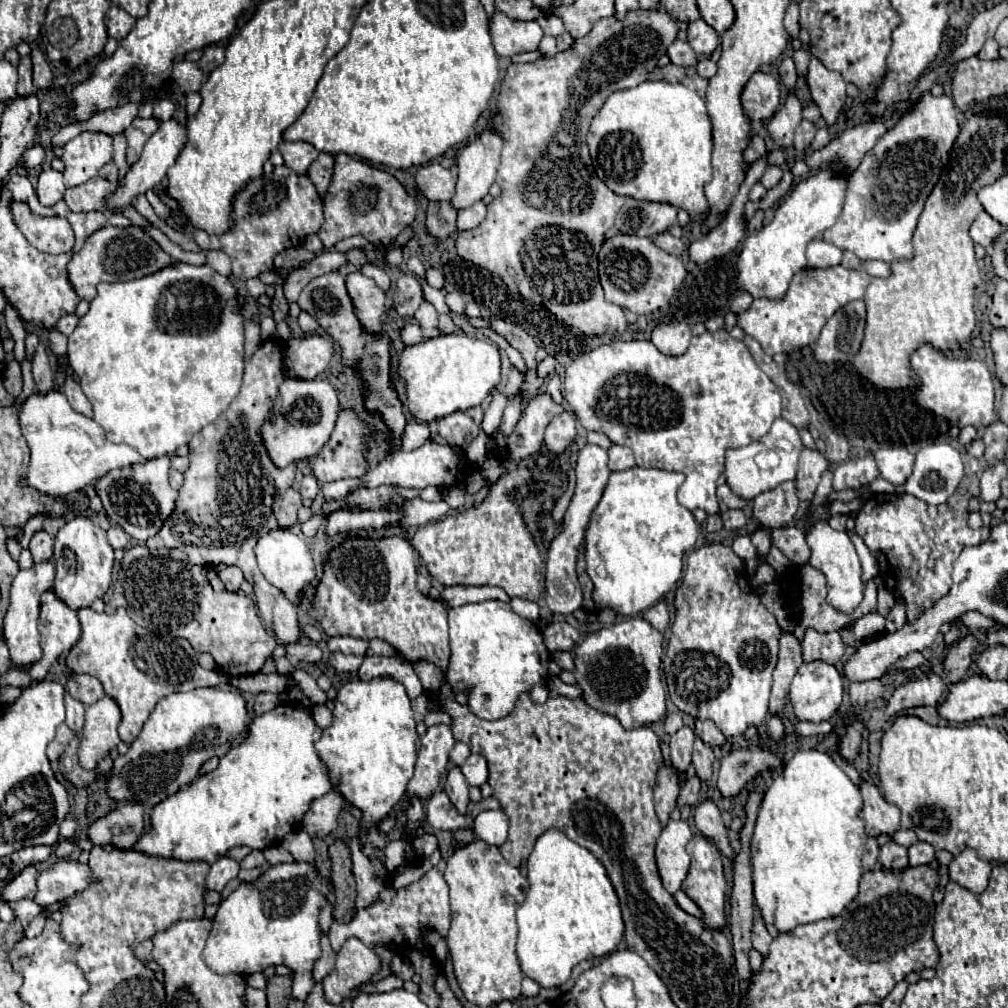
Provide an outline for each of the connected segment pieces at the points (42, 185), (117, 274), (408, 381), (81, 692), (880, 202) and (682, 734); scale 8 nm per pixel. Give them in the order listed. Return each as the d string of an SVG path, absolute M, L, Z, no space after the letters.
M48 169L48 171L40 173L36 193L38 193L38 199L42 205L46 205L46 207L56 205L64 197L64 191L66 191L66 187L64 187L64 179L62 179L60 171Z
M106 225L100 231L92 233L88 237L88 241L84 243L84 247L72 257L72 261L68 263L68 275L70 275L70 283L74 287L74 291L78 293L78 297L82 299L94 299L96 297L96 285L100 281L108 281L108 283L116 283L116 281L132 281L132 279L140 279L146 275L152 275L164 267L176 265L180 263L178 259L174 259L172 255L168 255L166 251L160 249L160 245L140 227L112 227Z
M464 333L422 339L400 353L398 375L404 381L410 413L420 421L434 421L454 411L478 407L500 381L500 353L496 345Z
M72 675L66 683L66 691L74 699L80 699L80 703L84 705L92 705L104 697L104 687L100 679L92 675Z
M924 95L918 107L904 115L862 165L848 179L846 203L838 221L824 231L824 241L854 251L860 259L880 259L892 263L912 257L912 233L922 213L924 201L938 183L938 173L948 163L948 155L958 139L958 115L950 97Z
M682 727L670 737L670 759L680 775L686 773L686 769L690 767L694 741L695 734L690 727Z

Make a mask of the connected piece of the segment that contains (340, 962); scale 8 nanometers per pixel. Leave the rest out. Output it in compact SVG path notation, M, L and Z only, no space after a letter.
M352 937L336 953L334 971L322 979L328 1003L340 1005L360 983L368 983L380 971L380 959L360 939Z

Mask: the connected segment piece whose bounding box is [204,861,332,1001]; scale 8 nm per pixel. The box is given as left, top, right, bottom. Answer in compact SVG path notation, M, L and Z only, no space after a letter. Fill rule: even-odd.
M280 863L266 871L252 885L242 883L218 907L212 931L204 949L206 963L216 973L252 975L268 965L286 965L294 971L292 996L304 1001L312 989L312 965L320 957L318 911L332 887L324 883L308 863ZM304 987L304 991L302 991Z

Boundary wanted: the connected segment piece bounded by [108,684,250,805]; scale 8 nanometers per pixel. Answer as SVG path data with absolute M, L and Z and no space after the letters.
M220 684L160 699L128 753L114 761L108 777L110 797L114 801L156 805L174 795L182 785L192 783L204 761L226 755L232 743L246 731L250 715L246 699L238 692L230 684Z

